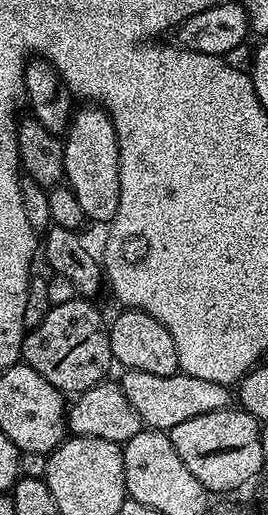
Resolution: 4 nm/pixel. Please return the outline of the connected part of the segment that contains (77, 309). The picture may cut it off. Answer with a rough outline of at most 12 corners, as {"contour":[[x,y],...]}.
{"contour":[[95,302],[49,306],[23,362],[65,393],[105,382],[109,324]]}

